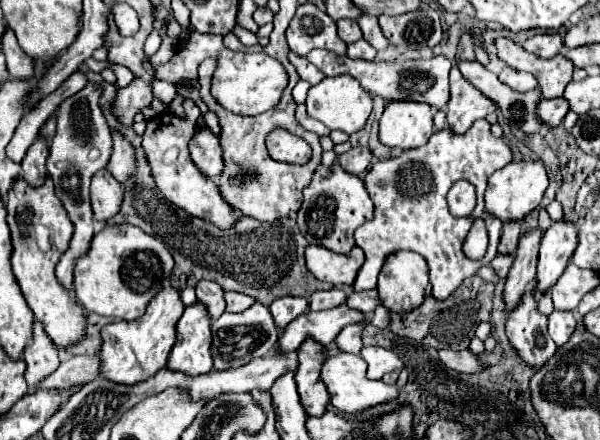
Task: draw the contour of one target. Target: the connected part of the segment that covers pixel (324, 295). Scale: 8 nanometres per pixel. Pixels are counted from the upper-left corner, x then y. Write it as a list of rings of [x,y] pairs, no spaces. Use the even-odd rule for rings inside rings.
[[[340,288],[322,290],[322,292],[314,292],[310,296],[310,310],[330,310],[330,308],[336,308],[344,302],[346,302],[344,290],[340,290]]]

